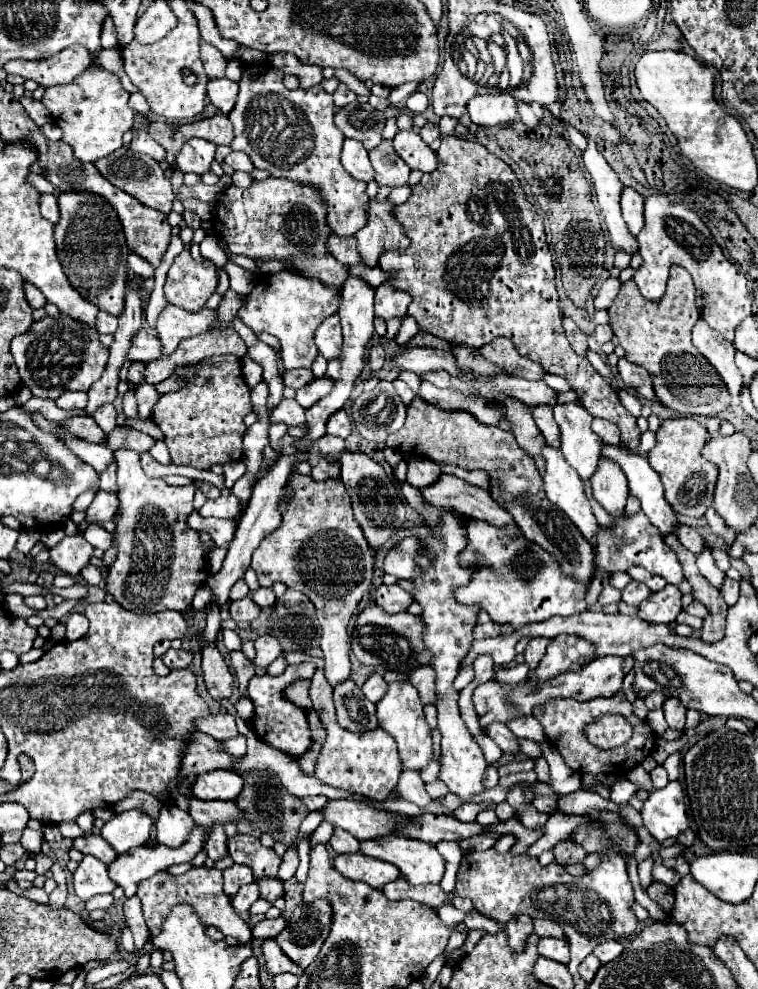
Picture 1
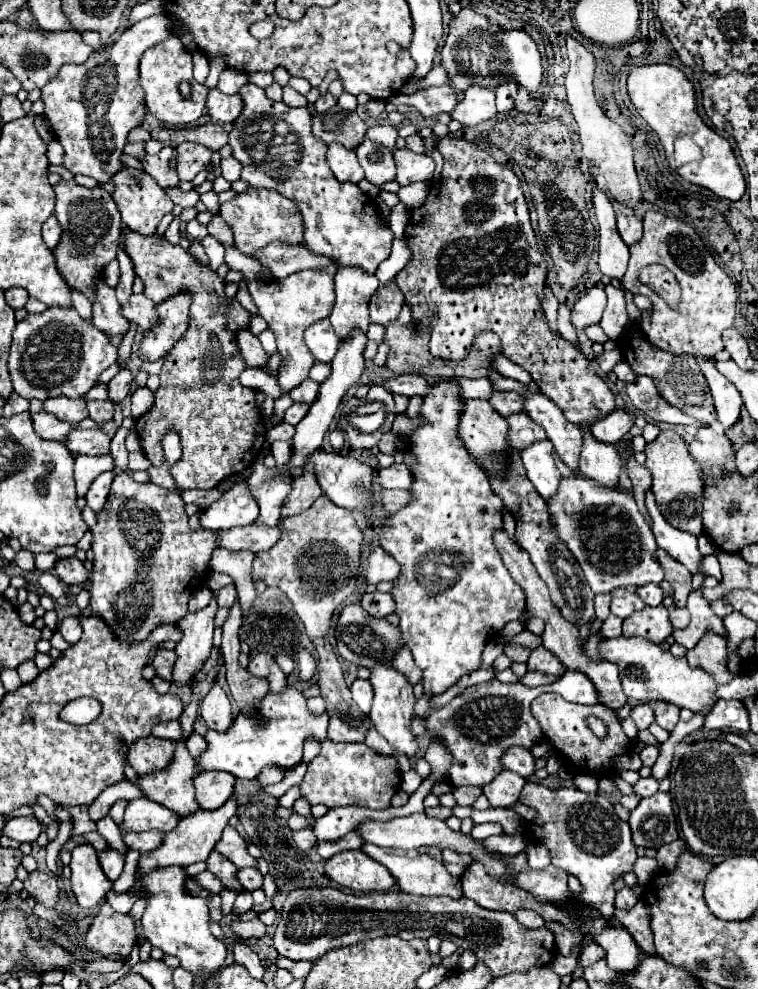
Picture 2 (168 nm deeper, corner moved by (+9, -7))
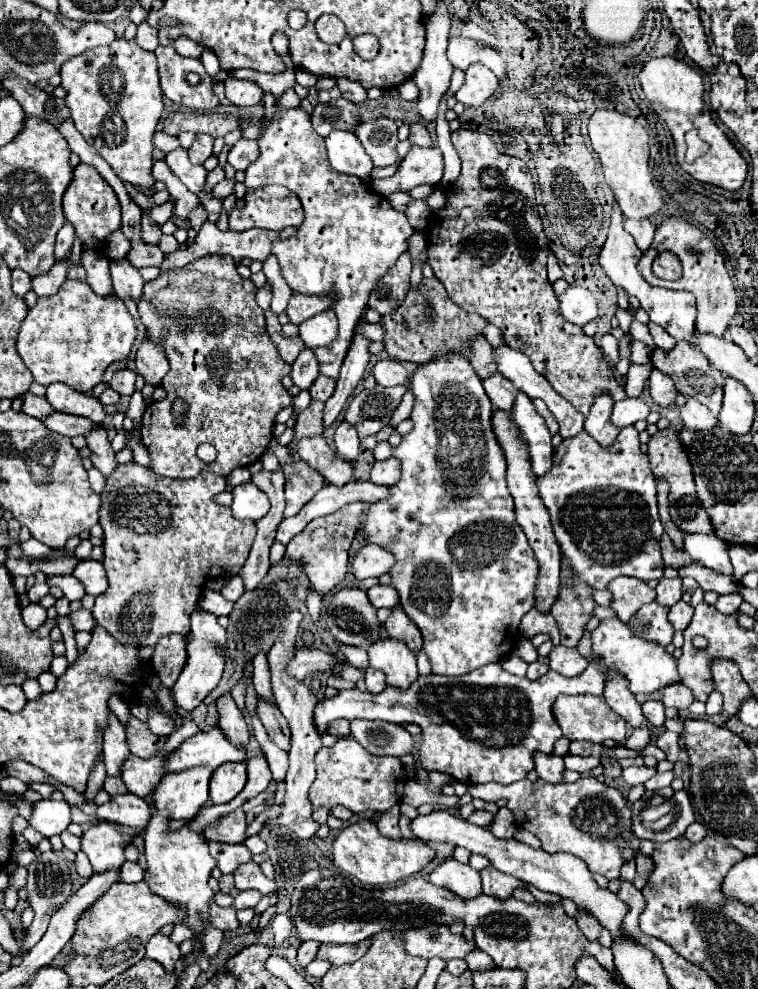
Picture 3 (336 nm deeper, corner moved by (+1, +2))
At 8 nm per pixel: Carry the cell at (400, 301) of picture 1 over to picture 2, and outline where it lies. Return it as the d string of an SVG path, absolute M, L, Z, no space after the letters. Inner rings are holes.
M390 282L386 286L380 284L370 300L370 322L388 326L392 320L398 318L402 306L404 306L404 294L400 292L396 282Z

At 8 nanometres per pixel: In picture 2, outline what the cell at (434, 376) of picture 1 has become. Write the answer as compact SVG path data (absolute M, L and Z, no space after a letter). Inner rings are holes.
M400 374L384 380L384 388L394 394L404 394L404 396L424 396L430 390L430 382L424 376L418 374Z

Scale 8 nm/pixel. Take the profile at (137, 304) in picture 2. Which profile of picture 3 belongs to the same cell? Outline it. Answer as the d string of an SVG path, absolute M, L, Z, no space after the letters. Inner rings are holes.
M126 257L120 261L116 259L110 261L110 277L112 277L112 287L116 295L120 295L120 299L128 299L128 297L134 297L136 301L140 299L144 279L140 271L128 263Z

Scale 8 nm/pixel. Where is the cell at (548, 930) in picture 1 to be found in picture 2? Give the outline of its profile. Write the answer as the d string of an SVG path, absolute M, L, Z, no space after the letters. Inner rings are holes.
M518 912L516 918L518 918L518 922L520 922L522 926L526 926L526 928L542 928L542 926L544 926L542 916L536 916L534 912Z

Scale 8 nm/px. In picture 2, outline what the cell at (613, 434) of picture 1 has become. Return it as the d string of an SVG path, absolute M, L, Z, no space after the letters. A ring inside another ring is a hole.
M616 410L616 412L608 414L604 420L598 420L596 424L592 424L590 432L596 440L600 440L604 444L616 444L624 434L628 434L632 424L634 424L632 414L628 414L624 410Z

